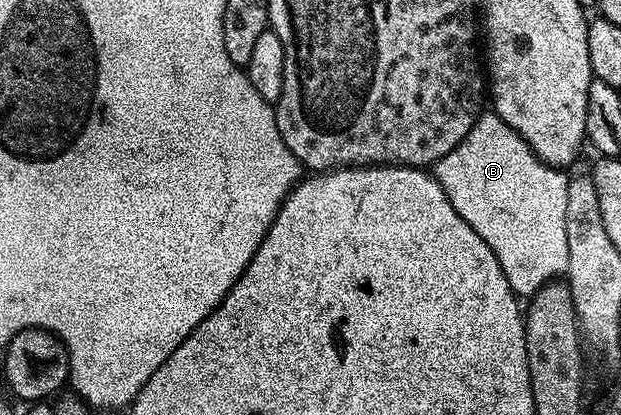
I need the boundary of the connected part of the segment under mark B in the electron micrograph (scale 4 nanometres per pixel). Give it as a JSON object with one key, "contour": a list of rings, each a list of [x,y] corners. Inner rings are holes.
{"contour":[[[482,111],[475,126],[467,130],[467,138],[463,138],[451,154],[432,164],[431,174],[439,186],[443,186],[443,194],[447,194],[451,206],[455,206],[455,214],[491,246],[491,254],[499,258],[499,266],[503,266],[503,274],[507,274],[507,282],[518,297],[532,298],[540,288],[568,273],[567,186],[570,177],[562,169],[542,162],[525,139],[515,134],[496,112]]]}

